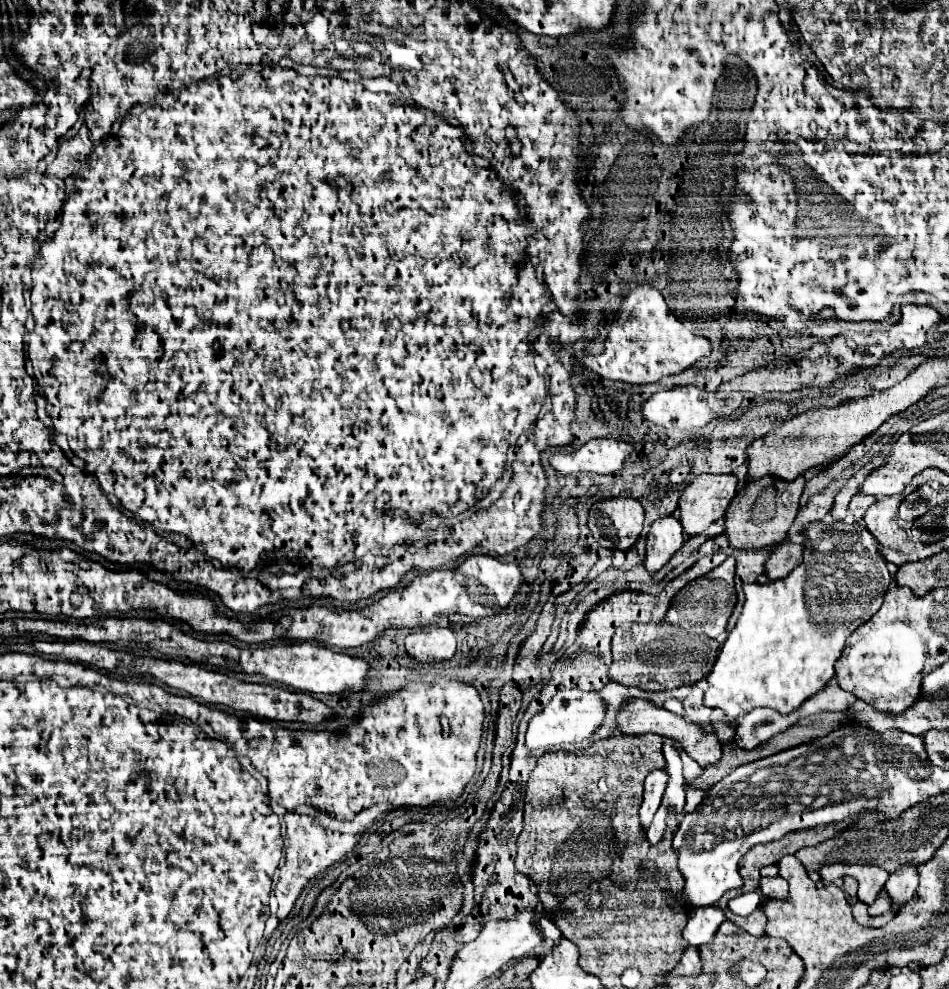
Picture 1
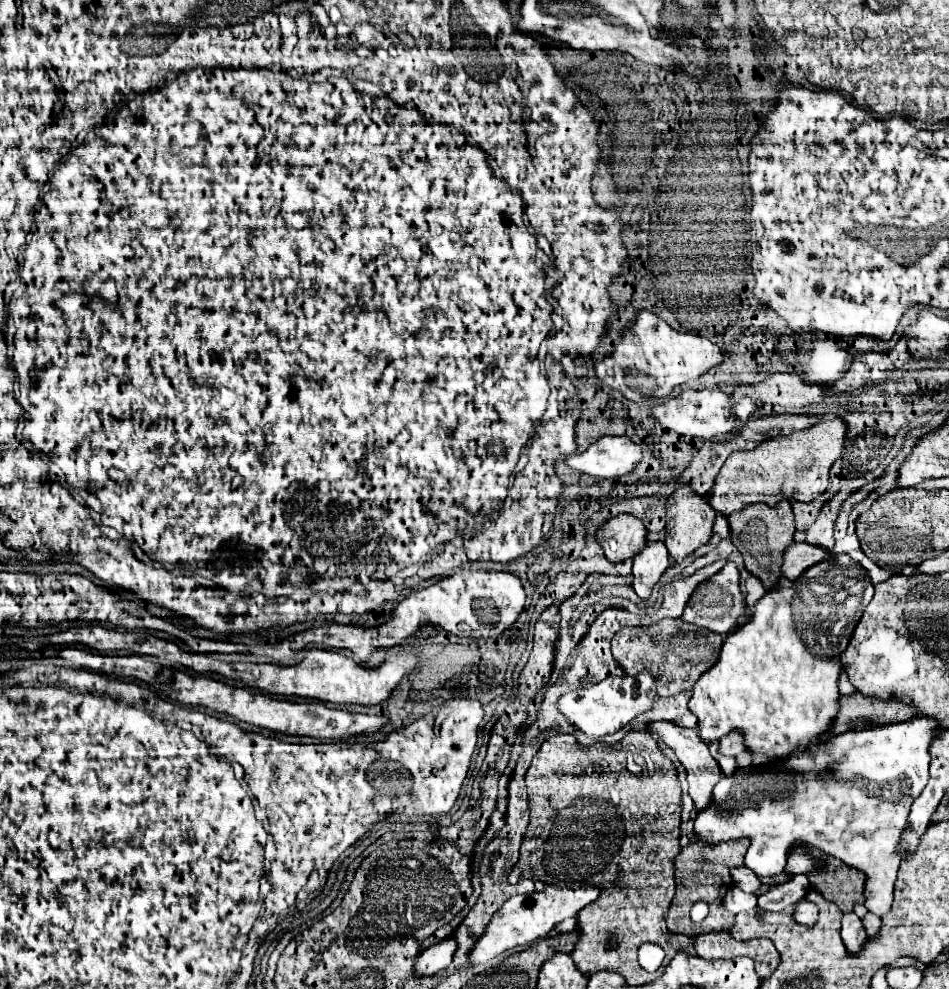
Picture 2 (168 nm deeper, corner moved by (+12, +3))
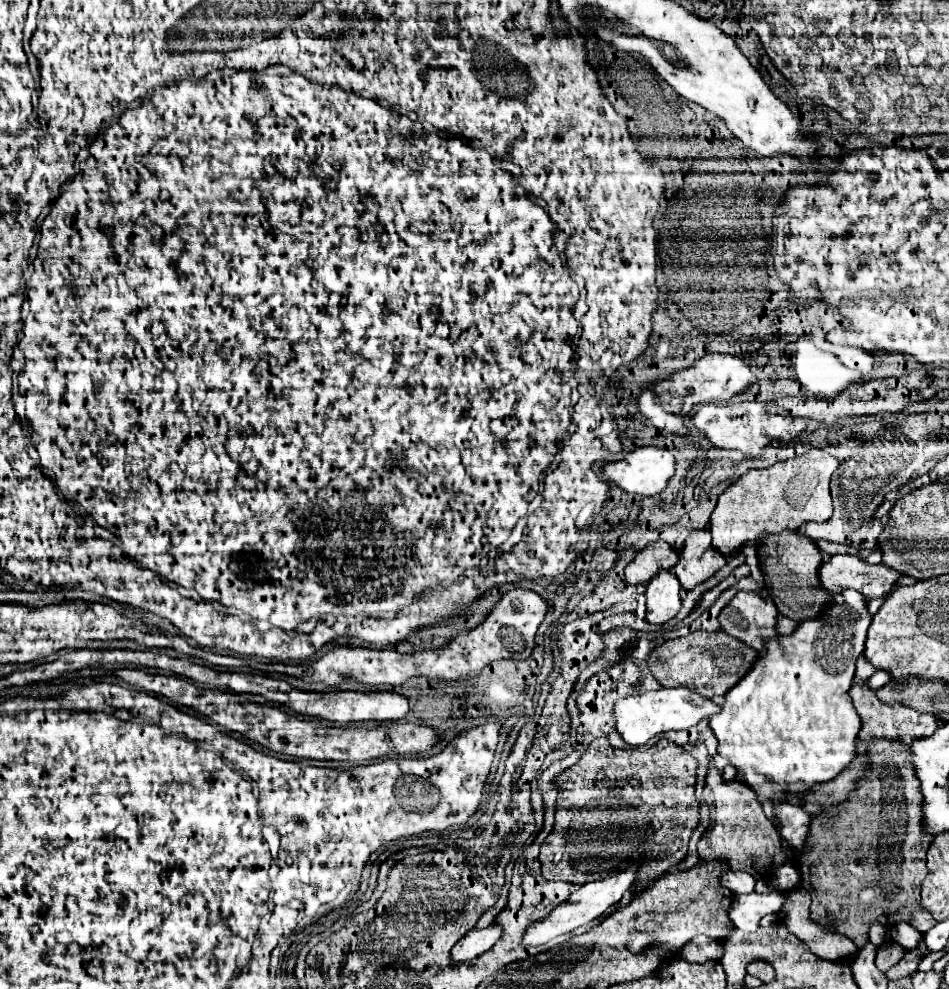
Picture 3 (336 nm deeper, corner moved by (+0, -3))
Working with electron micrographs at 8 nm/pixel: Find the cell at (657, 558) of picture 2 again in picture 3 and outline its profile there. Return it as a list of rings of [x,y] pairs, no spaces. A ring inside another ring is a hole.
[[[662,571],[646,587],[646,621],[650,625],[664,625],[682,607],[680,583],[672,571]]]

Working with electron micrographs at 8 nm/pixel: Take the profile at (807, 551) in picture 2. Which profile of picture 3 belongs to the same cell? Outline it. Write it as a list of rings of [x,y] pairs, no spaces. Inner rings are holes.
[[[834,555],[820,567],[820,583],[830,593],[840,593],[844,589],[854,589],[864,599],[886,597],[894,591],[900,571],[884,565],[870,565],[862,557]]]

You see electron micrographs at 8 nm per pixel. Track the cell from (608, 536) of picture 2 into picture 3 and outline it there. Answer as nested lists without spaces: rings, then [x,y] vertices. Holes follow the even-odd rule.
[[[656,543],[652,547],[636,553],[636,559],[626,567],[626,581],[632,585],[646,585],[652,581],[652,575],[660,571],[670,571],[676,565],[678,553],[668,543]]]

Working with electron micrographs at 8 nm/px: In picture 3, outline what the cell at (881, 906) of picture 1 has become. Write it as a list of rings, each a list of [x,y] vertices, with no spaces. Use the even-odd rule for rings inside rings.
[[[888,941],[884,945],[880,945],[880,953],[876,955],[876,967],[886,973],[890,967],[894,967],[900,959],[904,957],[904,949],[894,943],[894,941]]]

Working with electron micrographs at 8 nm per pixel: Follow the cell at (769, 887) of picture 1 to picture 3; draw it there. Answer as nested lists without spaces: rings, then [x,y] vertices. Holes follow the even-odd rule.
[[[724,871],[722,885],[728,887],[732,893],[752,893],[756,879],[744,871]]]

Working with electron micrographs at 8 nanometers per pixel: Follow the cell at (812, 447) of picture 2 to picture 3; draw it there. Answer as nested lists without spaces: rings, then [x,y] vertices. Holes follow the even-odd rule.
[[[790,459],[768,469],[748,471],[730,485],[718,499],[710,519],[712,547],[722,555],[736,555],[744,545],[760,545],[762,533],[778,535],[786,529],[796,531],[802,523],[824,523],[832,515],[830,475],[838,469],[836,459]]]

